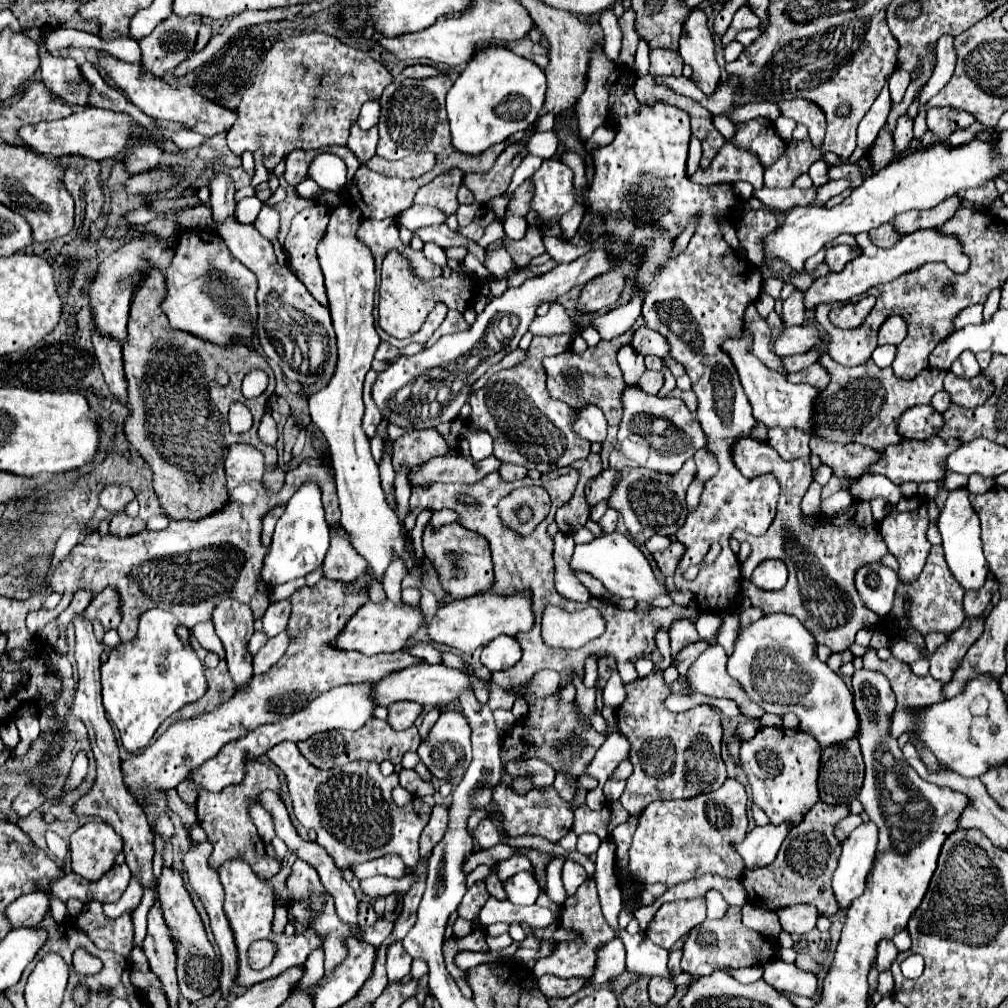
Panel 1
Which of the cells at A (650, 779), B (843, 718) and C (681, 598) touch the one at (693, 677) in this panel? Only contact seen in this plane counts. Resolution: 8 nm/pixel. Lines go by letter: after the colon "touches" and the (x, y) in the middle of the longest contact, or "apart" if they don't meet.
A: touches (686, 684)
B: touches (742, 689)
C: apart

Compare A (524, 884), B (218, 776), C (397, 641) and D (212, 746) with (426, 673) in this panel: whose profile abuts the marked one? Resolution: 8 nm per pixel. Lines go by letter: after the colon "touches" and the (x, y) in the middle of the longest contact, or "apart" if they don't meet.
A: apart
B: touches (370, 696)
C: apart
D: touches (396, 671)

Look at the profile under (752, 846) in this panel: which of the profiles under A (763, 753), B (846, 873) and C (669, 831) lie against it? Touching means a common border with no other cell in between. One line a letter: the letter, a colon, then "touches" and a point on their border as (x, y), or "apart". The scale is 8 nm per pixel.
A: touches (780, 825)
B: apart
C: touches (738, 853)

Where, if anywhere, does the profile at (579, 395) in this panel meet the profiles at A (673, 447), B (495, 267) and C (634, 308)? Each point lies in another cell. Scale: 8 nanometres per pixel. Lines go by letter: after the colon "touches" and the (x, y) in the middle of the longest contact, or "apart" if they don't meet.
A: touches (622, 405)
B: apart
C: touches (627, 330)

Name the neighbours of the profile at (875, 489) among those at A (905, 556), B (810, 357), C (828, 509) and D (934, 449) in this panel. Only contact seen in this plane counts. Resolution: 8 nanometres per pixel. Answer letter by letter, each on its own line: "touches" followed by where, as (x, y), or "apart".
A: touches (898, 501)
B: apart
C: touches (851, 495)
D: touches (883, 476)

